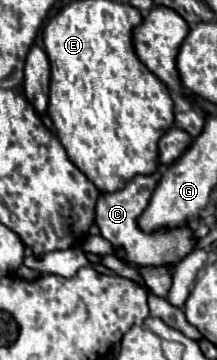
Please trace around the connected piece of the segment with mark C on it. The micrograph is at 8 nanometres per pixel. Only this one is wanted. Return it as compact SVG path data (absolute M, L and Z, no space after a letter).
M157 168L149 176L135 176L133 180L129 180L125 184L125 188L121 188L117 192L101 192L97 206L95 206L95 222L99 226L101 236L107 242L111 242L111 246L115 248L117 258L121 258L137 268L167 266L173 272L177 268L177 264L195 250L197 238L195 238L195 230L189 224L171 226L171 228L163 228L163 230L153 230L153 232L143 232L139 228L139 218L145 212L149 198L153 196L153 192L159 184L159 178L161 178L161 172Z

